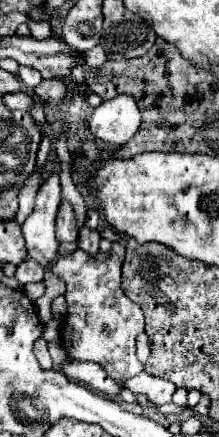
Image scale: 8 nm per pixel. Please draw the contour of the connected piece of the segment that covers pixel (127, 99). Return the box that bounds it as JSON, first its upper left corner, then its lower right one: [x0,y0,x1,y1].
[88,94,140,146]

